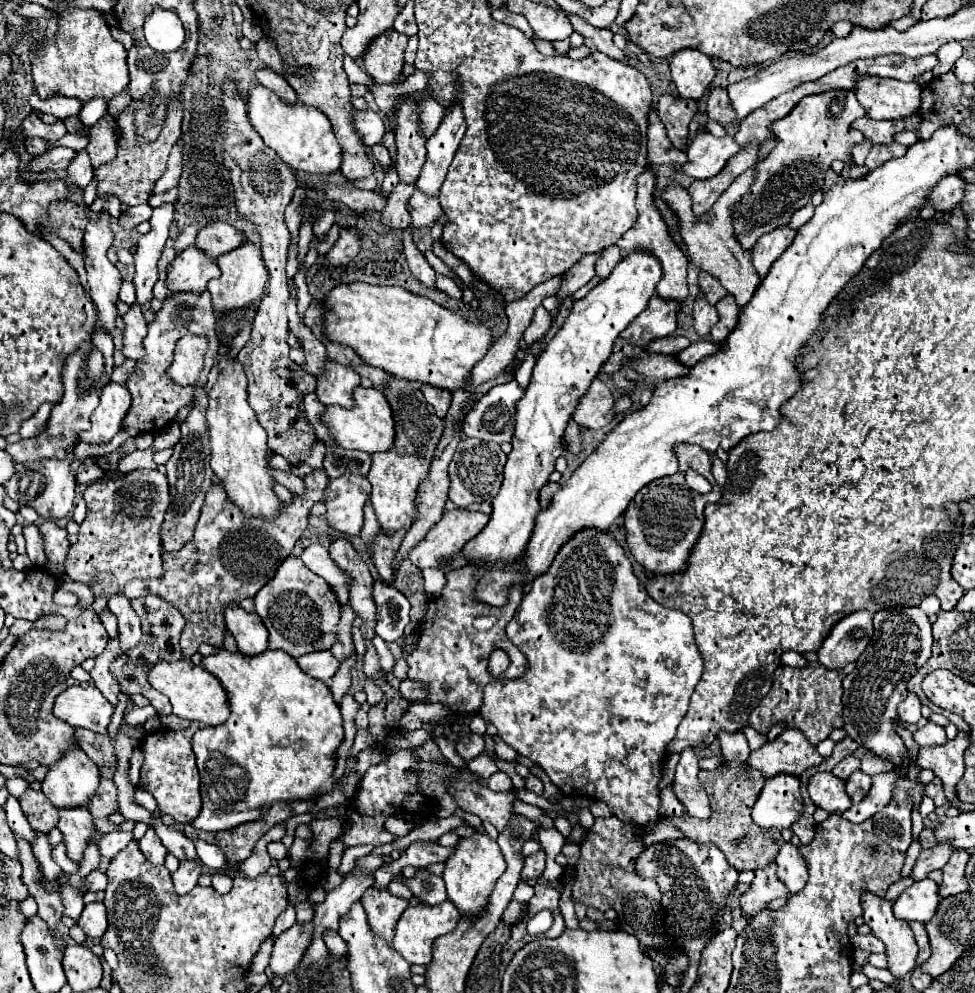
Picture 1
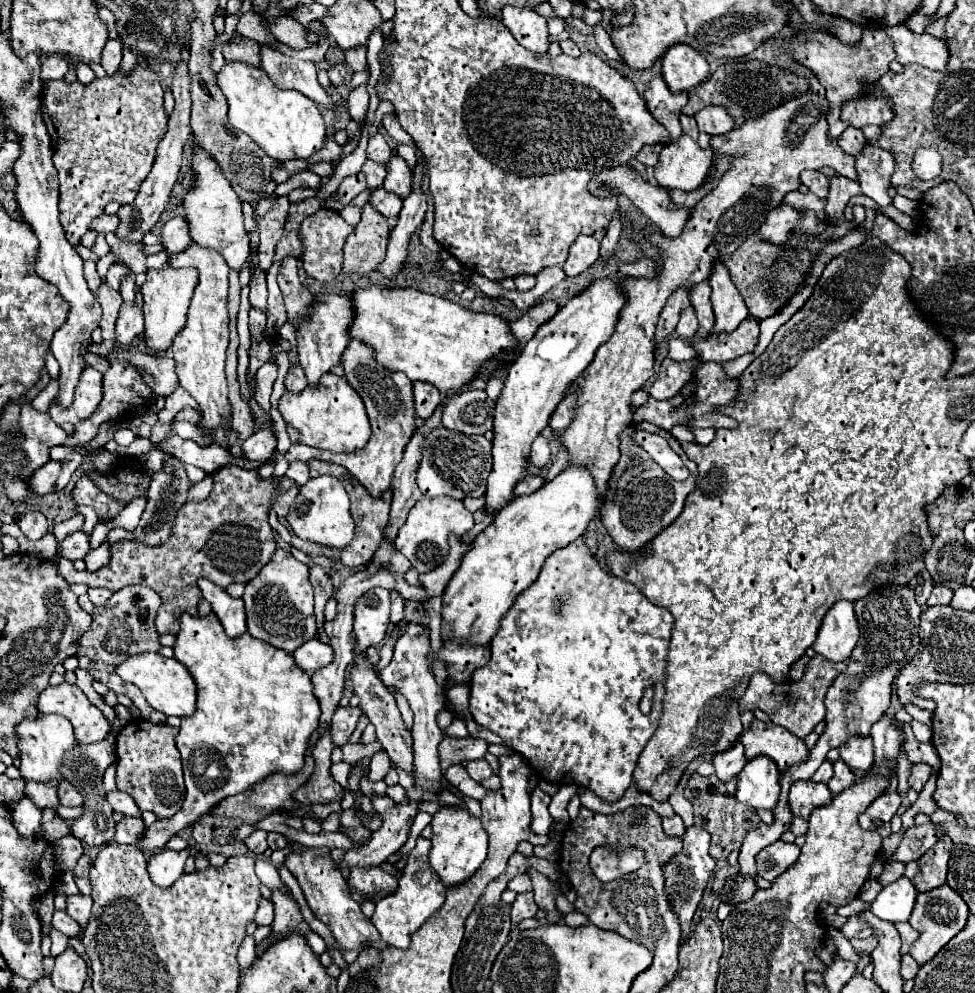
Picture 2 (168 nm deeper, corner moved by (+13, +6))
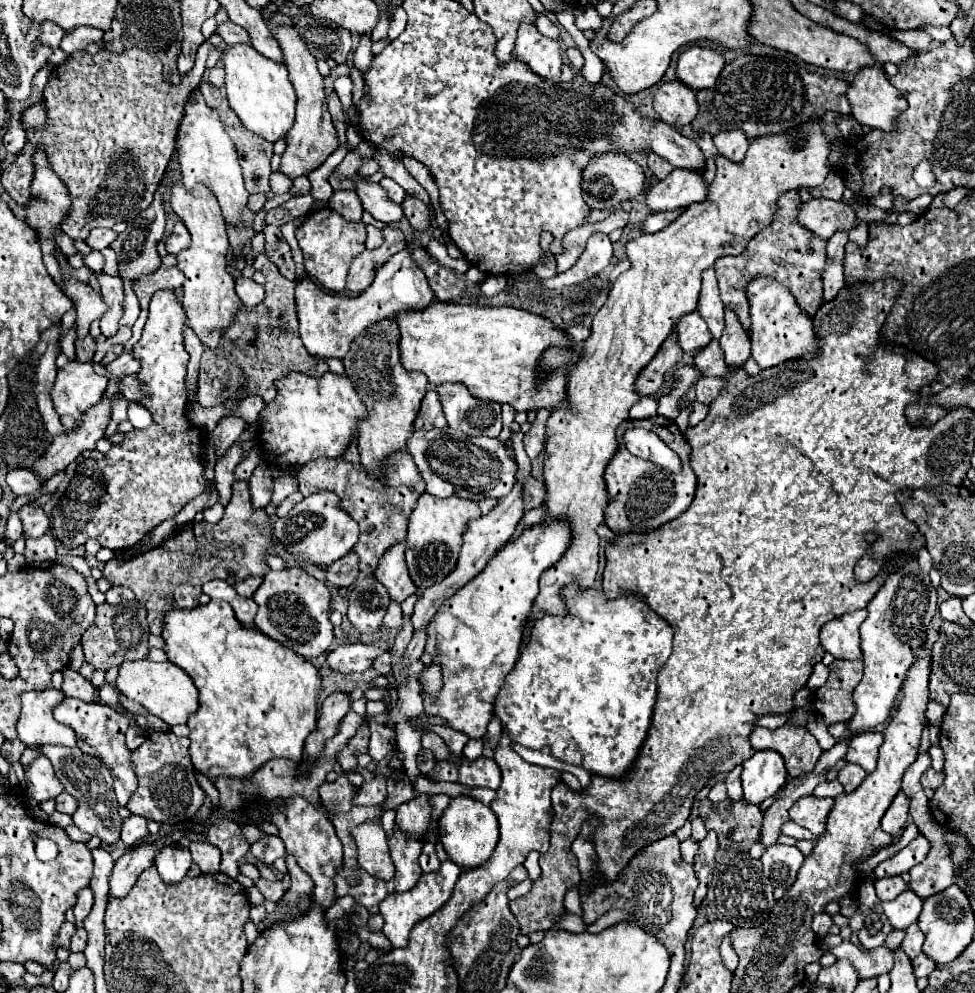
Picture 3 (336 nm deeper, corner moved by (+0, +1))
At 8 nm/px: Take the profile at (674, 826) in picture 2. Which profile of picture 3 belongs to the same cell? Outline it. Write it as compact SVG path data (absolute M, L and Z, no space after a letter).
M686 839L680 843L680 855L684 857L686 863L692 863L694 861L694 855L698 851L698 843L694 839Z

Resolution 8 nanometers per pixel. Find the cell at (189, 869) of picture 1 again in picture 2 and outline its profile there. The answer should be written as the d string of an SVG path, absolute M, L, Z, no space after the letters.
M185 848L181 852L163 850L163 852L155 854L155 856L151 856L149 862L147 862L151 880L159 888L171 888L175 884L175 880L183 874L183 866L185 866L185 860L189 856L191 856L189 848Z

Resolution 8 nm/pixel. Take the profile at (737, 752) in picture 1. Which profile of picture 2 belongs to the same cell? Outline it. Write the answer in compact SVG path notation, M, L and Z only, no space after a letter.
M737 740L731 748L713 754L713 766L715 766L715 774L719 776L719 780L727 782L731 780L731 776L735 776L737 772L743 770L745 766L745 756L743 756L743 744Z

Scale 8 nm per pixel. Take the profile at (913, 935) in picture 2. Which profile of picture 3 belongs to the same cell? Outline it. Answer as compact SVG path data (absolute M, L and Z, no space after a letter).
M910 925L910 927L906 929L906 937L904 937L900 949L902 949L910 959L914 959L916 955L920 955L920 951L922 951L922 943L924 943L924 935L922 935L922 931L920 931L916 925Z

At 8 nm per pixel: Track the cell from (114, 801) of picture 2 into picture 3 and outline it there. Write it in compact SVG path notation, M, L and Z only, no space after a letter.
M66 697L62 701L62 705L54 711L54 717L58 723L74 729L78 747L86 755L94 755L108 765L110 775L112 775L112 787L116 793L116 801L120 807L126 807L128 797L132 797L132 793L136 791L136 775L134 775L134 765L132 765L132 753L124 743L124 733L126 733L130 721L110 707L102 707L96 703L84 703L80 699L72 699L72 697Z

